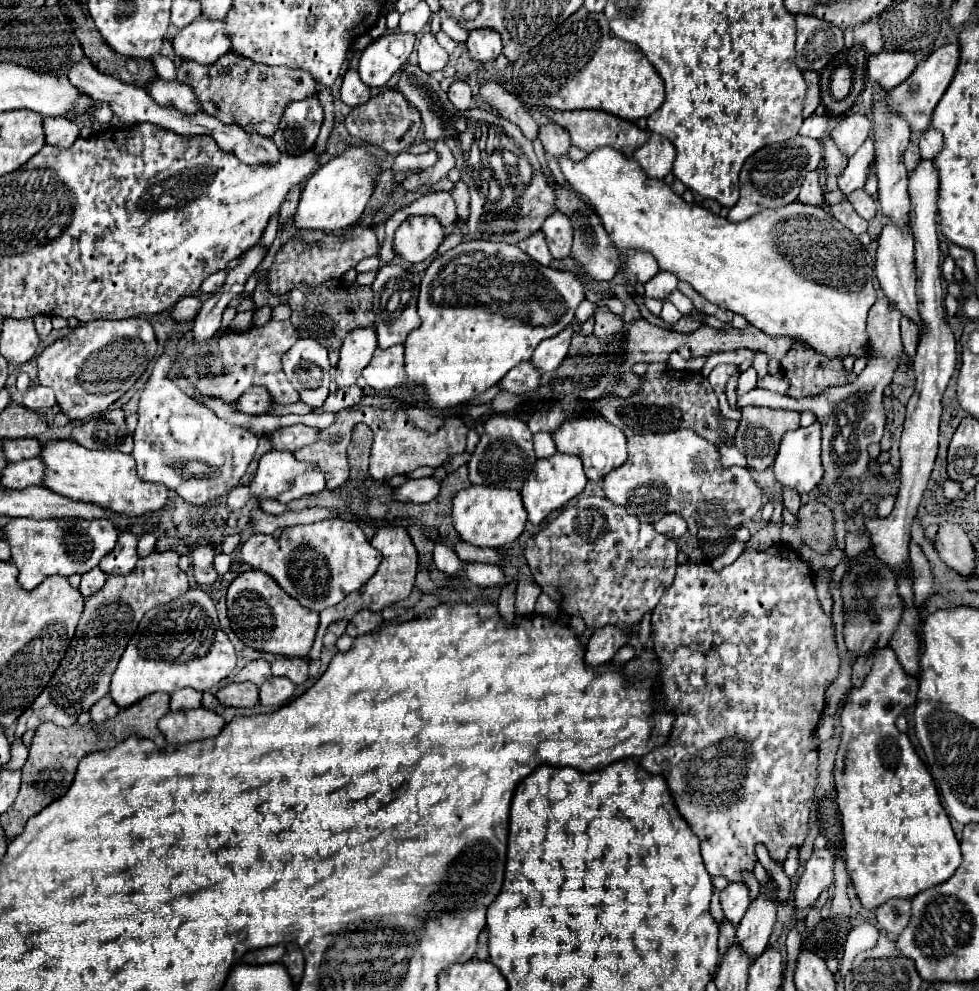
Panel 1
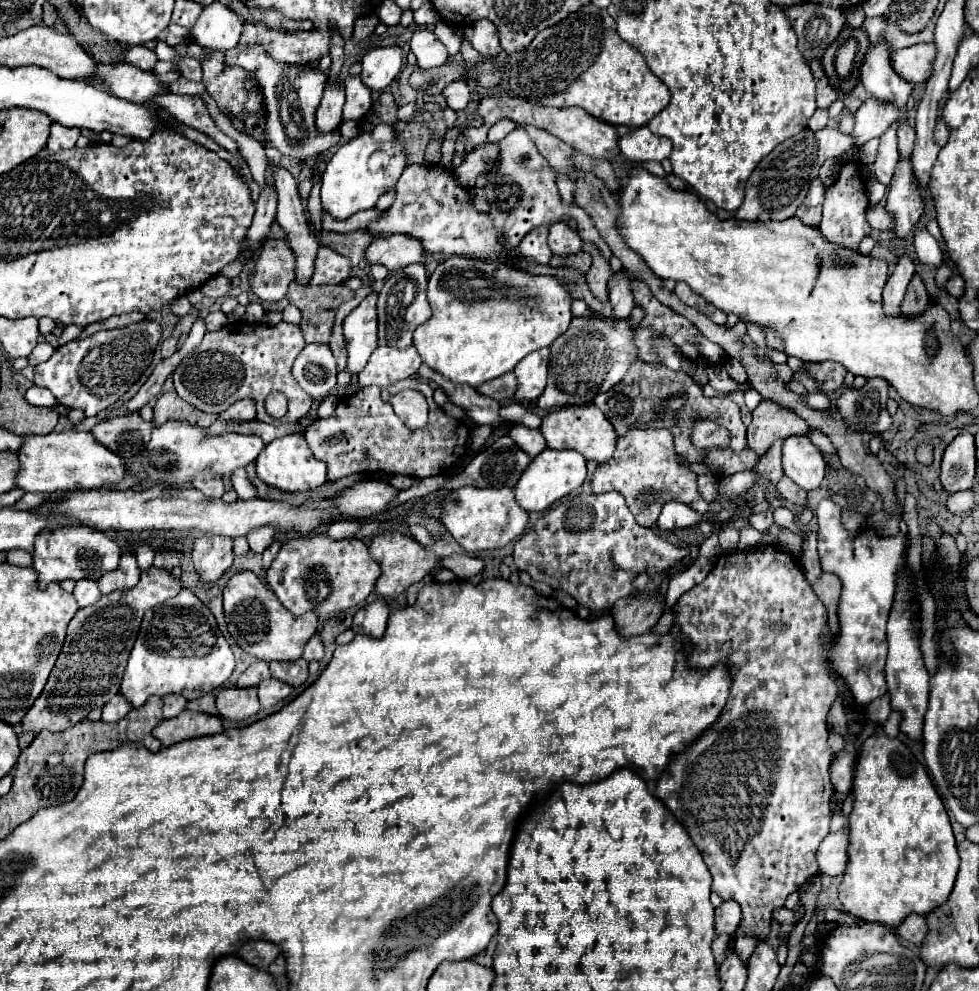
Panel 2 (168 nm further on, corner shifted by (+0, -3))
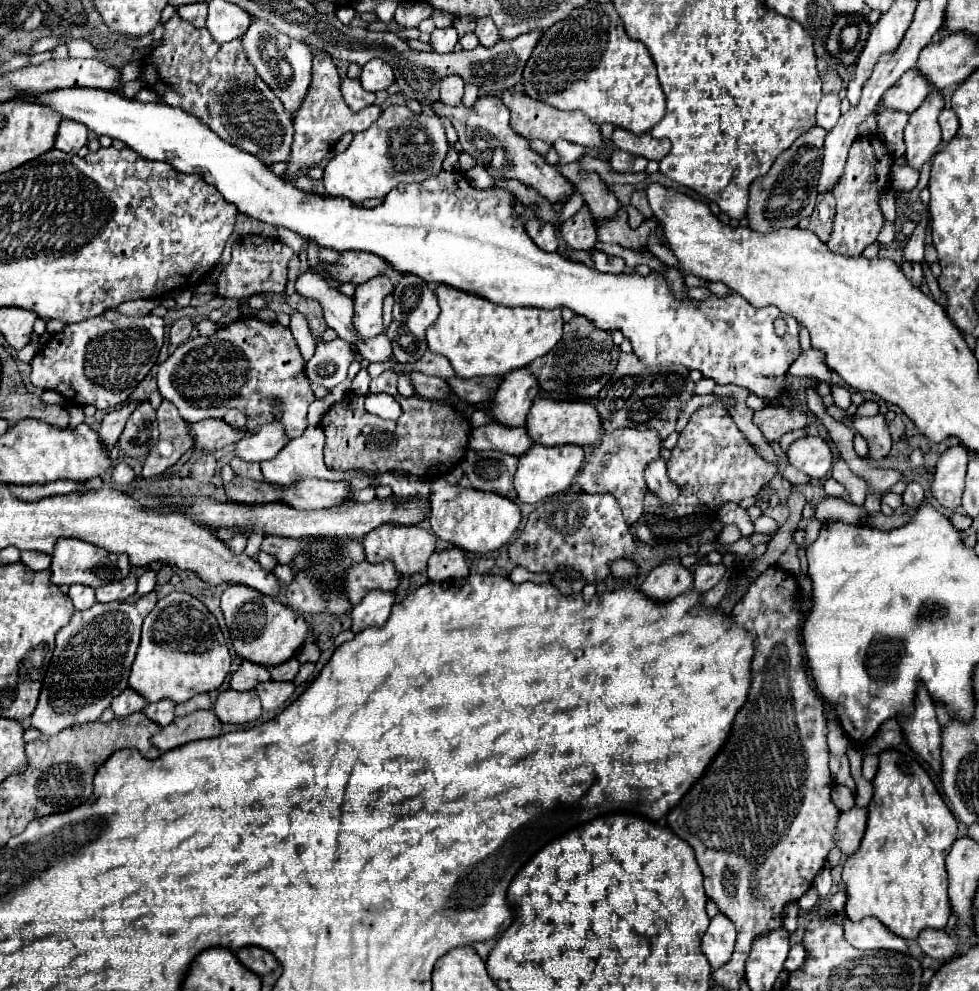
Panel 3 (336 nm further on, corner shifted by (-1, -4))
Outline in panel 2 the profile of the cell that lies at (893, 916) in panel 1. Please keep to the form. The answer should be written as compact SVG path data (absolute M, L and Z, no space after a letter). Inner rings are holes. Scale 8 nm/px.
M911 913L911 917L903 919L903 925L899 925L899 929L895 929L901 941L909 941L909 943L923 943L925 933L927 933L927 925L925 925L925 917Z

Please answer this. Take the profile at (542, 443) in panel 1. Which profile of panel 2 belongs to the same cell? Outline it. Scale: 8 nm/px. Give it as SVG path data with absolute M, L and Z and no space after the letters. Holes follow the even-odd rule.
M515 425L509 435L511 435L511 439L513 439L521 449L525 449L525 453L527 453L529 457L537 457L539 451L545 451L545 449L547 449L547 445L545 445L543 435L541 435L539 429L527 429L527 427L523 427L523 425Z

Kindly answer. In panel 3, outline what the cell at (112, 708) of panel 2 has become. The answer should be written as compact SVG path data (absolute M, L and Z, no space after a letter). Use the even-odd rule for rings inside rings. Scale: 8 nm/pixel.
M126 688L120 696L116 696L112 700L112 710L114 710L116 718L124 718L128 714L140 712L140 710L144 710L144 706L146 706L144 698L140 698L140 694L136 694L132 688Z

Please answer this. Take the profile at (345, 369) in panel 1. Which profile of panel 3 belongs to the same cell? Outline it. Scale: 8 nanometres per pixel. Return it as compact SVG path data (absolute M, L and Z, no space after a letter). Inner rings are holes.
M384 274L374 276L372 280L356 286L352 300L354 300L354 326L360 338L370 338L384 332L382 302L392 292L394 286Z

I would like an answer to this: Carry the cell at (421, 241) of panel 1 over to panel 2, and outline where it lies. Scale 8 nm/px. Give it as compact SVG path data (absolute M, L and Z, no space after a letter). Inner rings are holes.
M401 233L373 239L365 251L369 263L381 263L391 271L409 267L413 263L421 263L423 255L423 243L415 237L407 237Z

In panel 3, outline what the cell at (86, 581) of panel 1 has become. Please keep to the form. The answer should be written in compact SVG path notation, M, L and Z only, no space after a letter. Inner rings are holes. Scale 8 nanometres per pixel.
M80 584L70 586L68 598L72 600L72 604L74 604L76 610L86 610L86 608L90 608L96 602L94 590L90 586L80 586Z

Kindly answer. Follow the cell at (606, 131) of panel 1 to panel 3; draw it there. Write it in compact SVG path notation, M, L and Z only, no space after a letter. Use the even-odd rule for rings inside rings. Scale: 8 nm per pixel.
M504 90L502 102L512 114L512 118L510 118L512 128L518 134L522 134L524 138L540 138L540 140L546 140L546 142L556 142L556 140L562 138L562 140L576 142L576 144L590 146L590 148L596 148L596 146L602 144L602 136L600 136L598 126L592 124L590 118L580 110L562 112L562 110L556 110L556 108L540 102L540 100L532 100L524 92L516 92L516 90Z

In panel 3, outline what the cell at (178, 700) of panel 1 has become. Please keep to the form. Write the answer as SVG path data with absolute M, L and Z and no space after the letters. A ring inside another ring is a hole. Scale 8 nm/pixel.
M160 700L160 702L154 702L154 704L148 704L142 712L152 720L156 722L158 726L168 726L172 720L174 720L174 706L172 700Z

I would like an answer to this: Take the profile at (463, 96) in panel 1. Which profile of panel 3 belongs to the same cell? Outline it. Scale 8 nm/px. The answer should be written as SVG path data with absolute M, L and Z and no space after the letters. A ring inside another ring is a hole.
M452 74L448 78L442 78L442 82L440 82L440 102L456 106L456 104L462 102L462 96L464 96L464 80L460 76Z

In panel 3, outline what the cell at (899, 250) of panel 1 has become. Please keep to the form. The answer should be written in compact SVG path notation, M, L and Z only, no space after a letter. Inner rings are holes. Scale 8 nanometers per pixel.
M932 90L922 106L912 112L908 126L904 130L904 140L906 140L906 160L908 166L920 170L924 162L928 162L934 154L936 148L940 146L940 124L938 116L944 108L944 96L940 90Z

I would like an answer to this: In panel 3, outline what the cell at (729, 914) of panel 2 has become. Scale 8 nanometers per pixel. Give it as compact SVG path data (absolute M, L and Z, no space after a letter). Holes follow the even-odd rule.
M716 914L710 920L710 928L706 930L706 934L702 936L702 954L708 958L712 970L724 966L724 962L728 962L728 958L732 956L734 950L734 942L736 942L736 930L734 924L728 922L728 918L724 914Z

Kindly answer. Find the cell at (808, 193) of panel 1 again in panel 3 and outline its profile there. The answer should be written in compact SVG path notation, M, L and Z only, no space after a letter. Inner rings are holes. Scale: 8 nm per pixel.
M818 194L818 202L812 216L800 220L800 228L814 232L822 242L828 242L832 234L832 218L834 218L834 196Z

